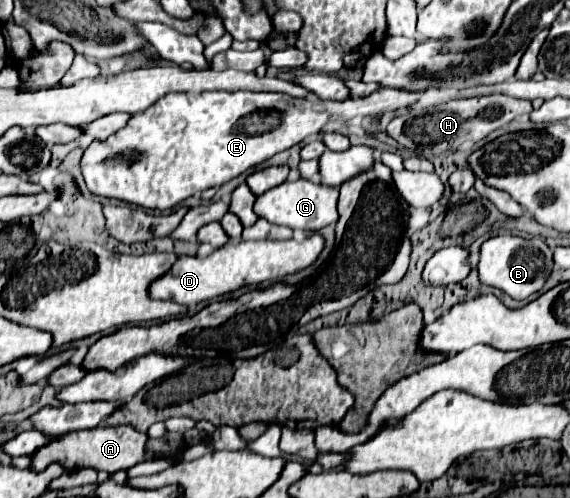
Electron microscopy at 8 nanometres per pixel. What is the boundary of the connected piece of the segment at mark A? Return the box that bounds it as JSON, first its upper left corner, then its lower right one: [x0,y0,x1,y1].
[32,425,156,473]

